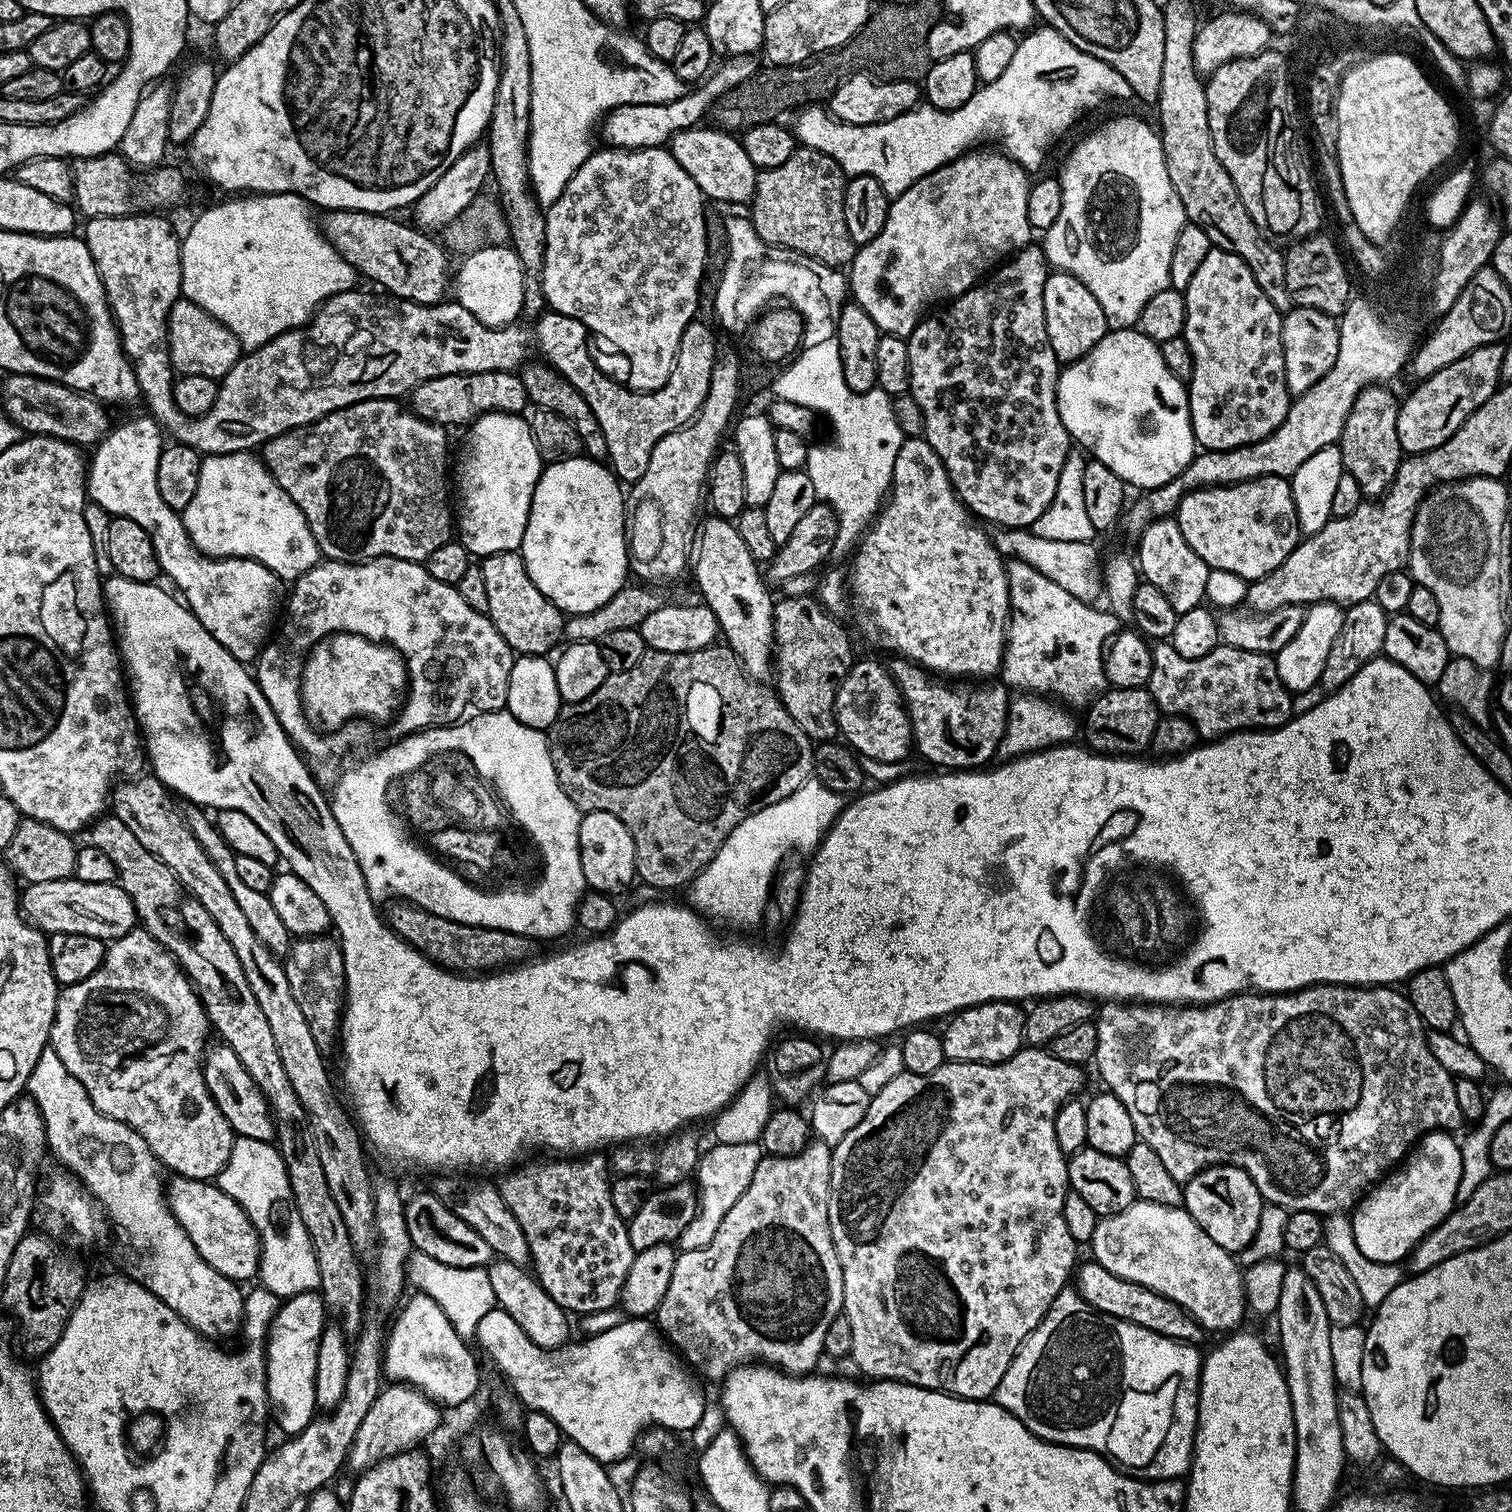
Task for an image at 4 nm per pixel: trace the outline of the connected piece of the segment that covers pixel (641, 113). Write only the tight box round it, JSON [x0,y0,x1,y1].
[602,56,758,148]

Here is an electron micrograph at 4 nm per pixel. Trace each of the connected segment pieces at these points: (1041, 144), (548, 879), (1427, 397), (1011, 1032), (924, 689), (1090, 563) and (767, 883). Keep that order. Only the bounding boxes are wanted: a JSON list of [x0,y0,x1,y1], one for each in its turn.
[[794,27,1132,198],[330,710,586,938],[1398,343,1503,454],[942,1000,1025,1064],[887,658,1010,770],[993,526,1103,605],[690,778,846,924]]

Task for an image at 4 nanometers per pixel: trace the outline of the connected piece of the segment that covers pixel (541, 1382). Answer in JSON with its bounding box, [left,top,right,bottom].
[474,1306,704,1466]

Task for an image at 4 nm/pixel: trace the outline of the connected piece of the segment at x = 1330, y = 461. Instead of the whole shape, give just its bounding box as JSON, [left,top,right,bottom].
[1290,445,1362,535]

